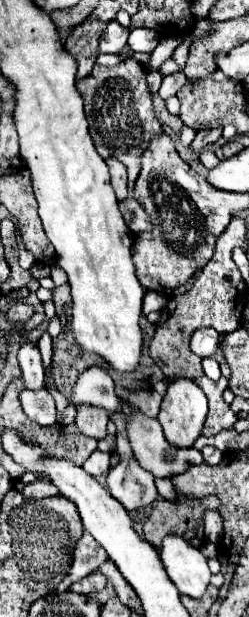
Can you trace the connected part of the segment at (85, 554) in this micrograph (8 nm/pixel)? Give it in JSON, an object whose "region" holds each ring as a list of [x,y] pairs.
{"region":[[[88,535],[82,537],[74,547],[74,563],[68,571],[68,575],[62,579],[62,583],[54,589],[54,595],[60,595],[64,591],[70,591],[70,585],[84,579],[92,571],[96,571],[104,561],[108,559],[106,551]]]}

